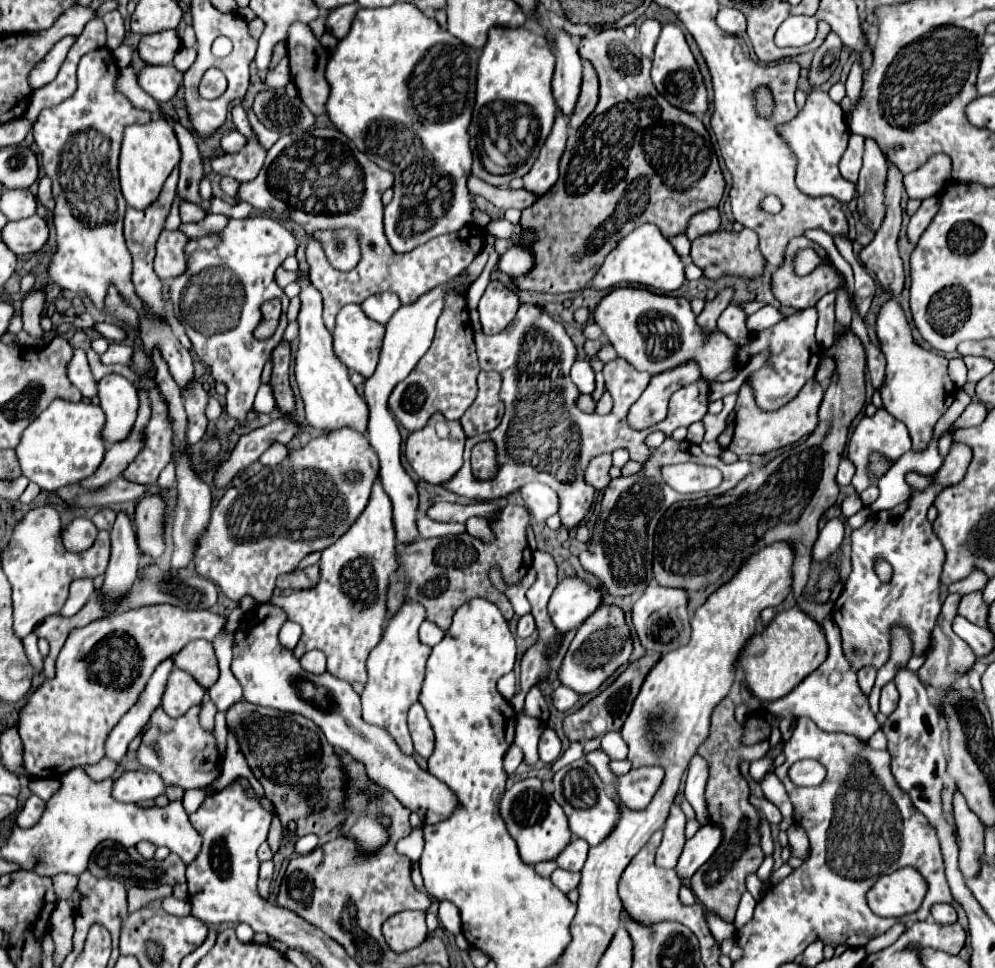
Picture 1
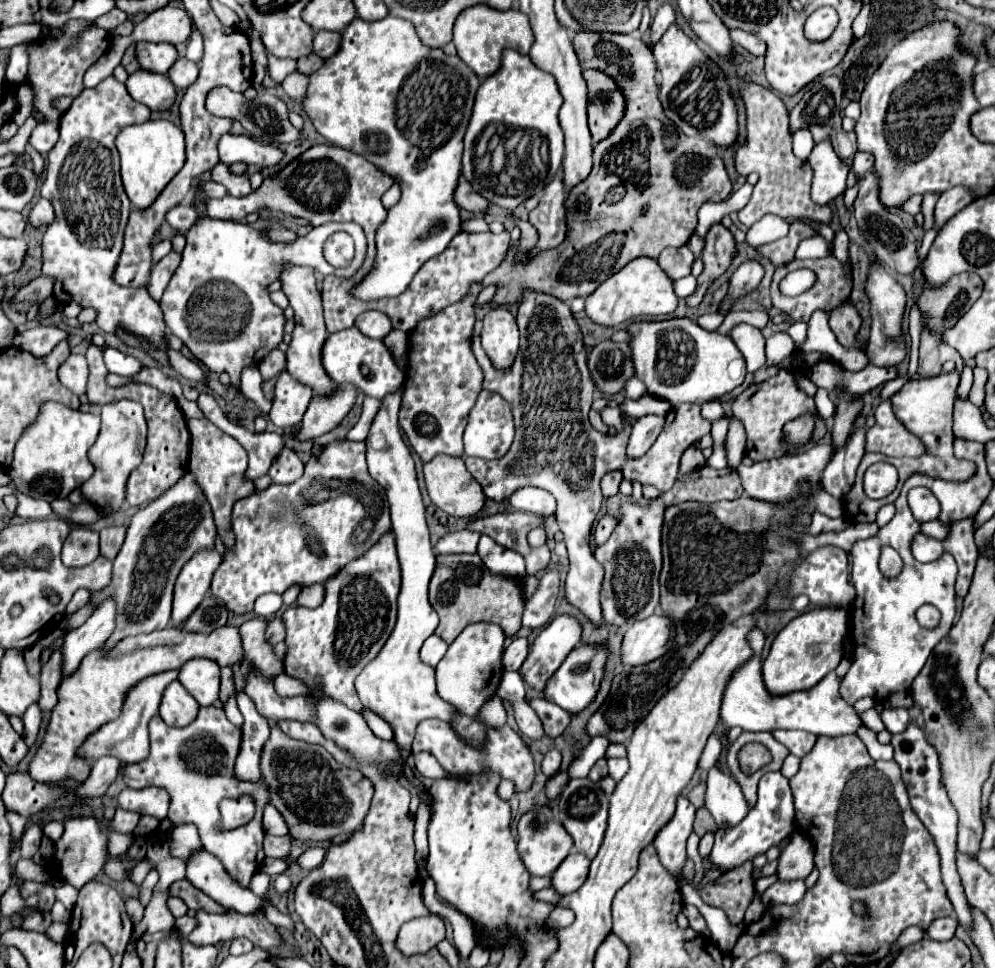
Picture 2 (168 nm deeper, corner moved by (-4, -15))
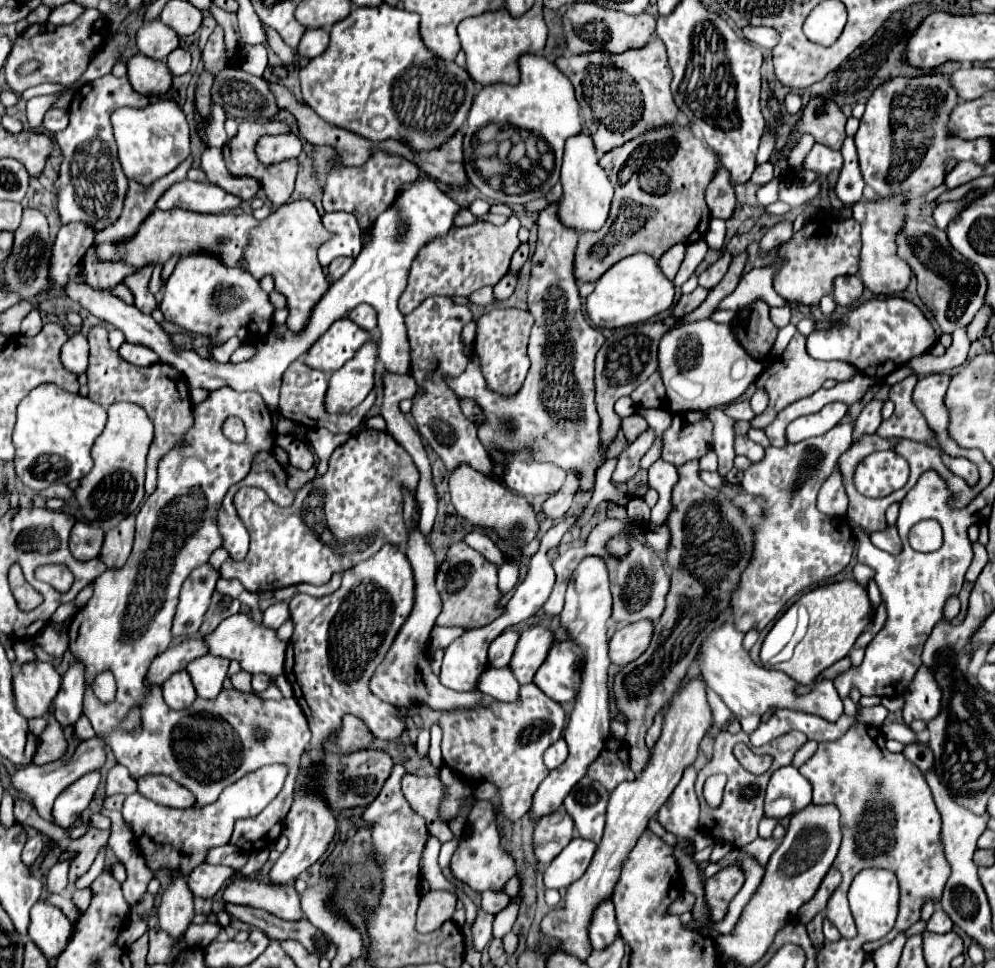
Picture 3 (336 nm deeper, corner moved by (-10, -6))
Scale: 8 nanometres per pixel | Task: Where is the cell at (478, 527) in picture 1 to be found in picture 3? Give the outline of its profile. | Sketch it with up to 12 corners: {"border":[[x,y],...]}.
{"border":[[513,561],[499,567],[499,591],[507,595],[519,581]]}

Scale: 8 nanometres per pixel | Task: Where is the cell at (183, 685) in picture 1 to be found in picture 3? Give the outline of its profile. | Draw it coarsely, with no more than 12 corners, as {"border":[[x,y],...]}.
{"border":[[185,669],[163,683],[163,697],[171,709],[187,709],[197,699]]}

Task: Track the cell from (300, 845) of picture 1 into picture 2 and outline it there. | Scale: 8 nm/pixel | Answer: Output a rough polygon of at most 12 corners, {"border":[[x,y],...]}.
{"border":[[265,858],[261,870],[270,876],[288,868],[284,860]]}

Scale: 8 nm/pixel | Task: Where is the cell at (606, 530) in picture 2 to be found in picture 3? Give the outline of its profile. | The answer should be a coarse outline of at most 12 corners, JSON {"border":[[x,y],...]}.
{"border":[[633,497],[627,503],[631,521],[649,521],[649,505]]}

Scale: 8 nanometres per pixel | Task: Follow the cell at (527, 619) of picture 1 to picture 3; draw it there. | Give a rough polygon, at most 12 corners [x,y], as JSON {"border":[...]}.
{"border":[[503,631],[489,645],[489,665],[507,667],[519,633]]}

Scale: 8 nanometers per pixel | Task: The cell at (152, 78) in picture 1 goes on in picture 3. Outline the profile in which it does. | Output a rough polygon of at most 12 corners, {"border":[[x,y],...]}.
{"border":[[141,53],[127,59],[127,79],[141,95],[171,89],[167,63]]}

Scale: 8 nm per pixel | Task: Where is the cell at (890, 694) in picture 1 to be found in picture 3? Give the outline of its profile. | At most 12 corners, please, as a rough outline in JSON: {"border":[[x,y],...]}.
{"border":[[922,664],[905,693],[903,719],[931,721],[941,687]]}

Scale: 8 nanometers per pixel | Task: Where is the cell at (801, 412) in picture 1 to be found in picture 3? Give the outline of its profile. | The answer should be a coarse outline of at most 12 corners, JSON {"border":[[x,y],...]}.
{"border":[[801,333],[761,375],[769,407],[751,423],[767,427],[783,407],[827,379],[855,375],[849,363],[811,359]]}

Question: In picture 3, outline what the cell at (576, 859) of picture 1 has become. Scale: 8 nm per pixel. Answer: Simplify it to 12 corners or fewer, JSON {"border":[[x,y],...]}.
{"border":[[575,837],[545,869],[547,889],[563,889],[589,867],[595,843]]}

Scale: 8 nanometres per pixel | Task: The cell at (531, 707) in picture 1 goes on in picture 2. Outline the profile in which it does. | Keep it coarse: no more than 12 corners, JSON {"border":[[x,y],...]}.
{"border":[[557,614],[533,642],[523,680],[543,692],[581,640],[581,622]]}

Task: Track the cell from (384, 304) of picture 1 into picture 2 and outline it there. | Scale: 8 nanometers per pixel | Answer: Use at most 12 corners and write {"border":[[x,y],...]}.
{"border":[[367,310],[355,326],[369,338],[381,340],[391,332],[387,314]]}

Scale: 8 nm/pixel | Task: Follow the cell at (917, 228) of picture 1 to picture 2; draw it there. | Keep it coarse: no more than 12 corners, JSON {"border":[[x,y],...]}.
{"border":[[955,186],[935,206],[933,230],[961,212],[973,196]]}

